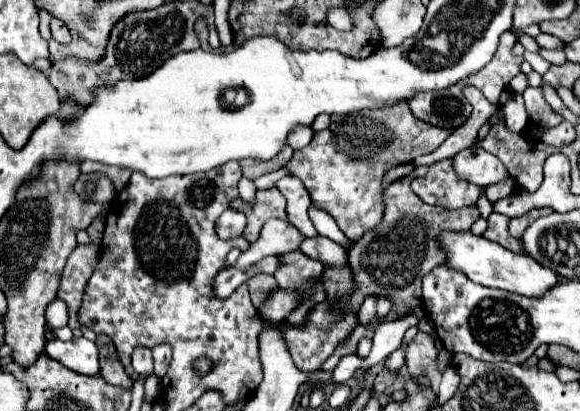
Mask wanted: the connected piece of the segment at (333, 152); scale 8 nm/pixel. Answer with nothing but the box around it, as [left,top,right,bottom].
[286,103,452,241]

